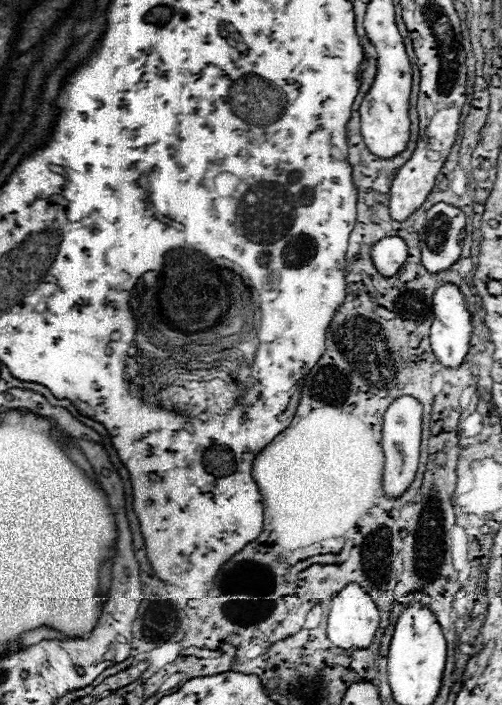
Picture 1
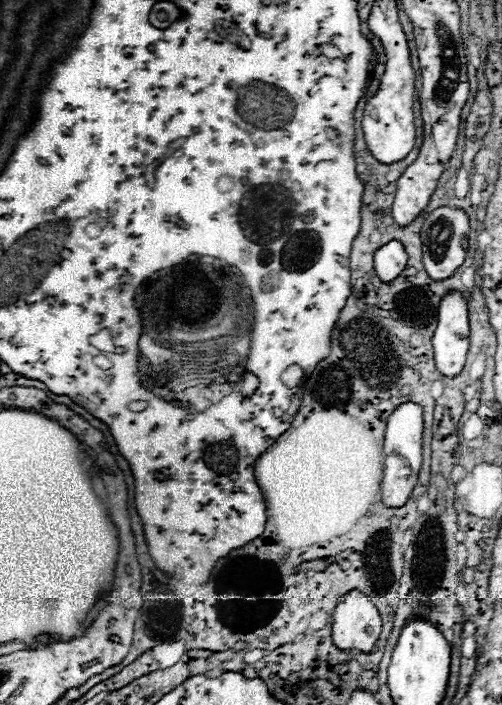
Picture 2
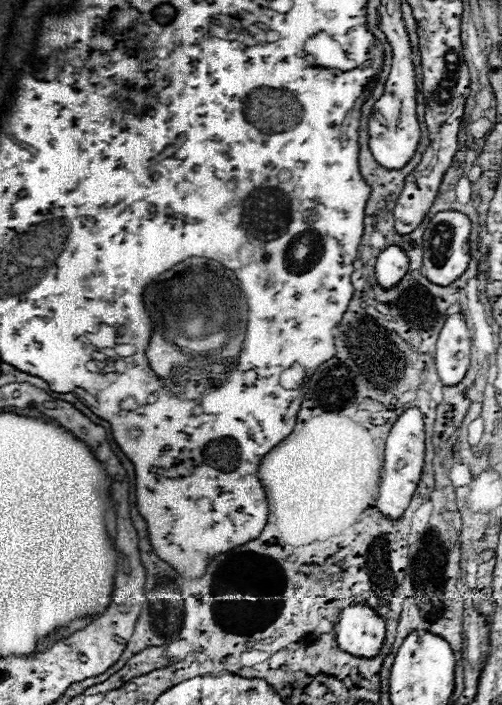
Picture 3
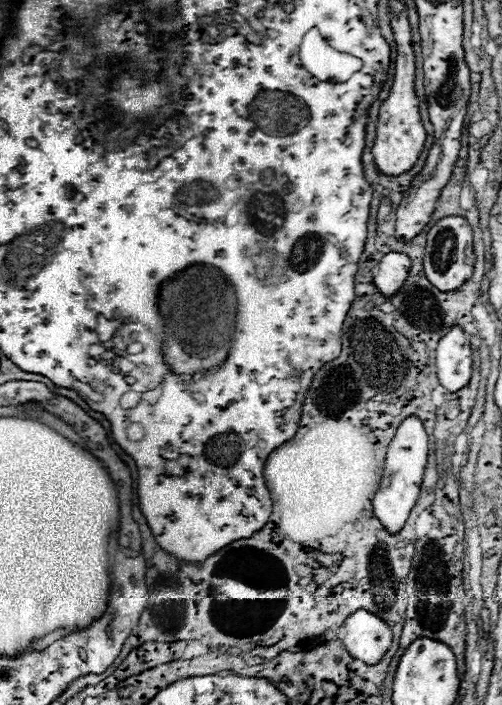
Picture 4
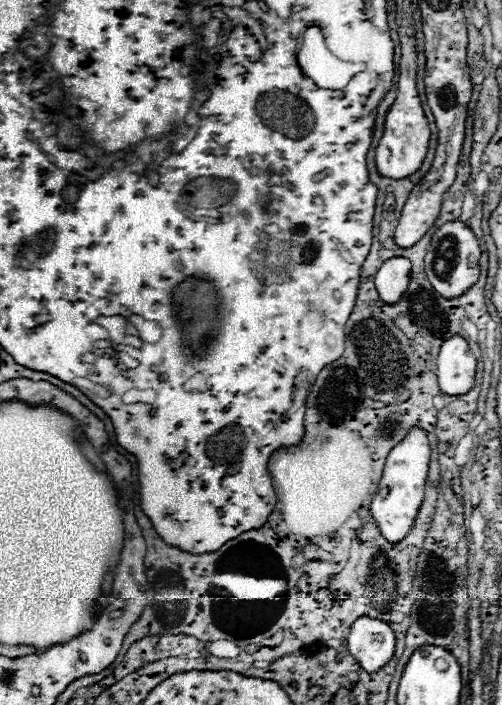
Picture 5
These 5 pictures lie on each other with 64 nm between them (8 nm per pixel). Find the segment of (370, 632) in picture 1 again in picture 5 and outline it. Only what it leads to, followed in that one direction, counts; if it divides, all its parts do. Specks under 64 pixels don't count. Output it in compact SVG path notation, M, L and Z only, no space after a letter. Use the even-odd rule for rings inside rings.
M360 616L346 636L346 648L348 652L362 664L364 670L376 672L382 668L394 654L396 636L390 628L390 624Z

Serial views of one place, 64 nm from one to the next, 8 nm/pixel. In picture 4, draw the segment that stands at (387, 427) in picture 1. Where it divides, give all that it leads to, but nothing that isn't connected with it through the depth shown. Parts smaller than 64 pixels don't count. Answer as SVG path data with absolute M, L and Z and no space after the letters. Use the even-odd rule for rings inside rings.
M412 414L400 422L394 438L388 444L386 462L384 462L384 470L382 470L382 482L380 482L380 488L372 500L376 518L390 532L398 532L404 526L404 522L408 520L408 514L420 494L420 484L424 478L426 460L428 460L428 434L426 434L422 422Z

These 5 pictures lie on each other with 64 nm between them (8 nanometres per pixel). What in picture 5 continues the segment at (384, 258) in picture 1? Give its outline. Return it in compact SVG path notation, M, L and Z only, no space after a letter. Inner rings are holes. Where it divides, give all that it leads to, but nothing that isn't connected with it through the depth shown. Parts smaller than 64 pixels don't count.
M402 256L386 260L380 266L380 270L374 276L380 300L384 300L386 304L394 304L396 300L400 300L410 282L410 268L410 260Z

